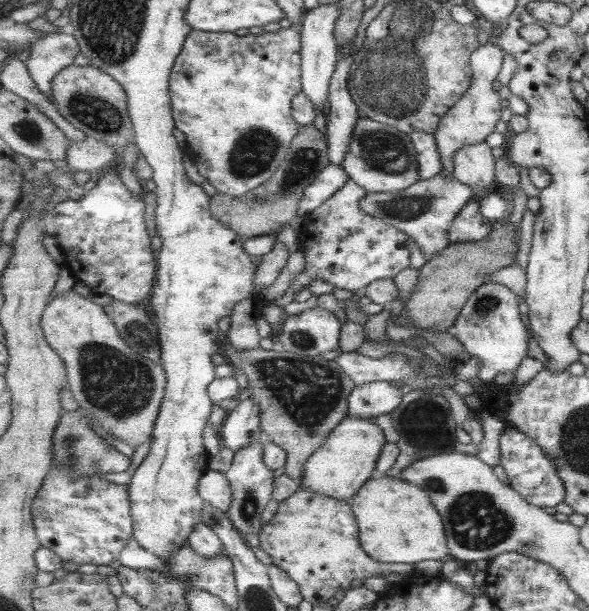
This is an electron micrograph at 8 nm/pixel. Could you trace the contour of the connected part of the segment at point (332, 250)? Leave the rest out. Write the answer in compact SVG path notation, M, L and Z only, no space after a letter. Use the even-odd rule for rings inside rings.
M349 179L347 184L324 201L317 210L307 216L300 229L301 249L305 253L305 268L289 287L297 291L310 289L315 280L323 280L339 289L347 289L351 292L364 291L369 284L377 280L392 280L397 273L407 269L411 265L411 253L407 249L407 236L405 231L397 229L397 226L389 224L381 218L373 217L362 208L362 201L367 191L361 188L355 181Z

